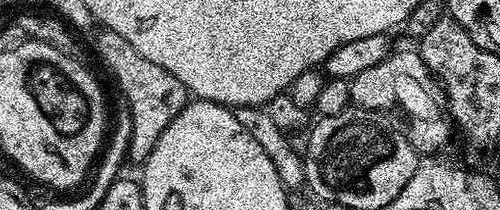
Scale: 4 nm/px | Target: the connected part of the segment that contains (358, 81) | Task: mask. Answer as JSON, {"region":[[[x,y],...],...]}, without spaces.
{"region":[[[402,50],[399,54],[398,51],[392,52],[380,60],[380,64],[364,68],[364,72],[360,72],[357,78],[349,79],[350,101],[364,110],[381,110],[397,116],[406,138],[419,155],[434,156],[449,140],[452,131],[446,95],[434,73],[424,64],[421,54],[410,50]]]}

